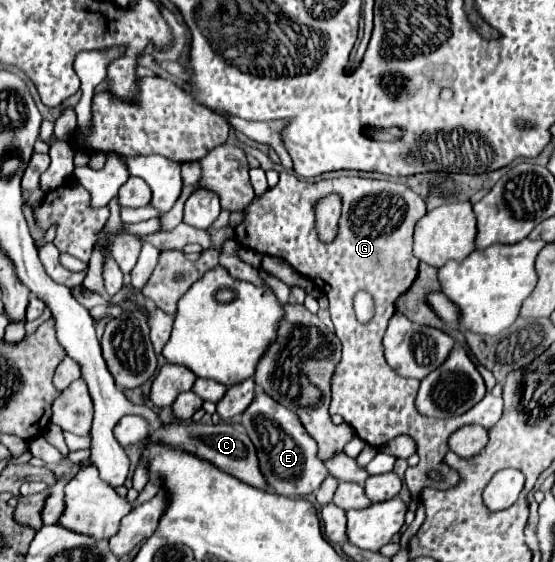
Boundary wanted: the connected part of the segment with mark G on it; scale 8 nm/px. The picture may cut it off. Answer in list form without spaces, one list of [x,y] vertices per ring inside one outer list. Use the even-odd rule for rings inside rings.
[[[282,171],[278,185],[268,189],[264,195],[254,197],[244,213],[244,221],[234,229],[238,243],[262,255],[282,257],[300,275],[310,277],[330,299],[334,331],[342,341],[342,359],[336,365],[330,381],[330,415],[342,415],[344,421],[356,429],[356,435],[372,447],[382,447],[400,433],[408,433],[410,437],[414,437],[420,461],[416,466],[409,466],[404,474],[404,483],[408,485],[412,495],[418,495],[424,487],[454,487],[458,483],[456,471],[448,465],[444,465],[442,469],[444,455],[448,453],[450,433],[468,423],[494,427],[502,415],[504,401],[488,393],[480,403],[476,403],[460,417],[424,417],[416,409],[420,381],[396,375],[384,359],[382,335],[390,317],[394,315],[394,301],[404,291],[408,291],[418,271],[418,259],[412,255],[412,231],[416,221],[426,215],[424,201],[404,183],[366,177],[304,181]],[[330,191],[338,191],[342,195],[344,215],[340,221],[336,243],[328,245],[316,239],[312,203],[328,195]],[[358,291],[366,291],[372,295],[374,311],[380,319],[380,325],[364,325],[356,319],[354,295]],[[430,471],[440,473],[442,479],[434,481],[430,477]]]

